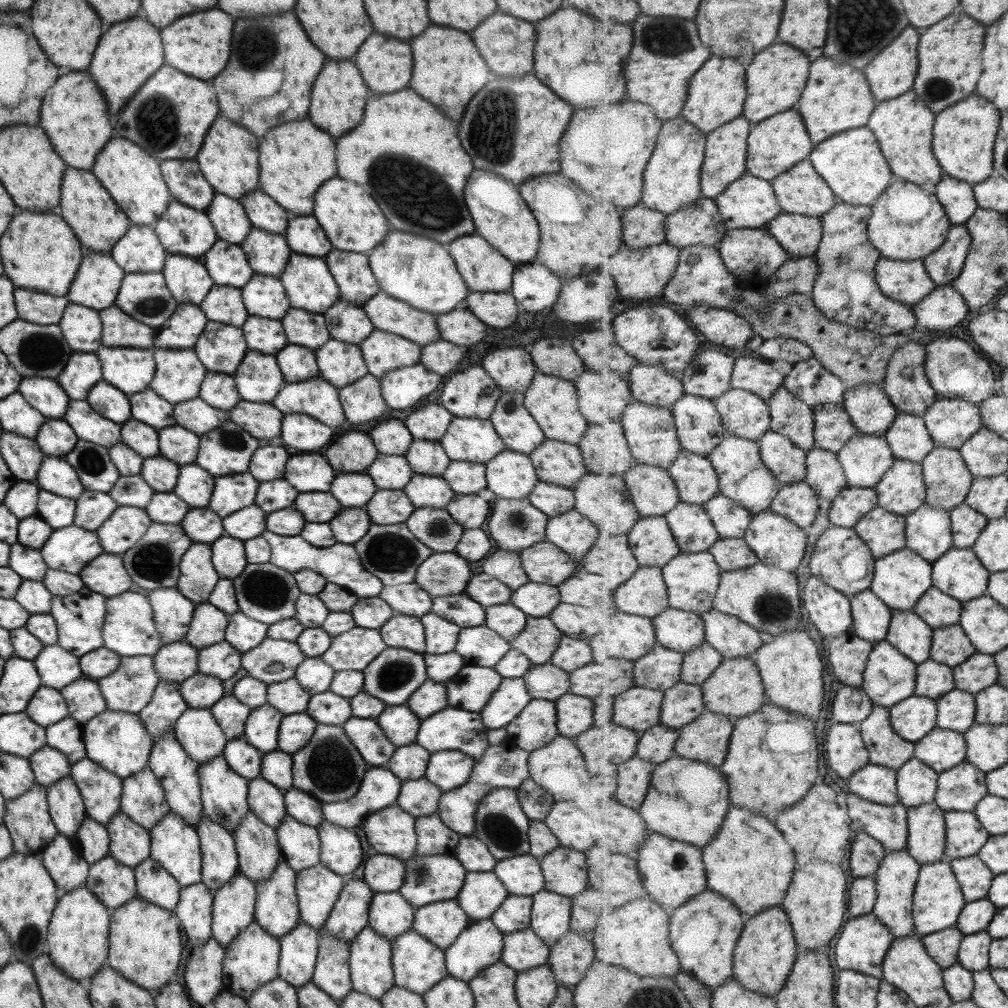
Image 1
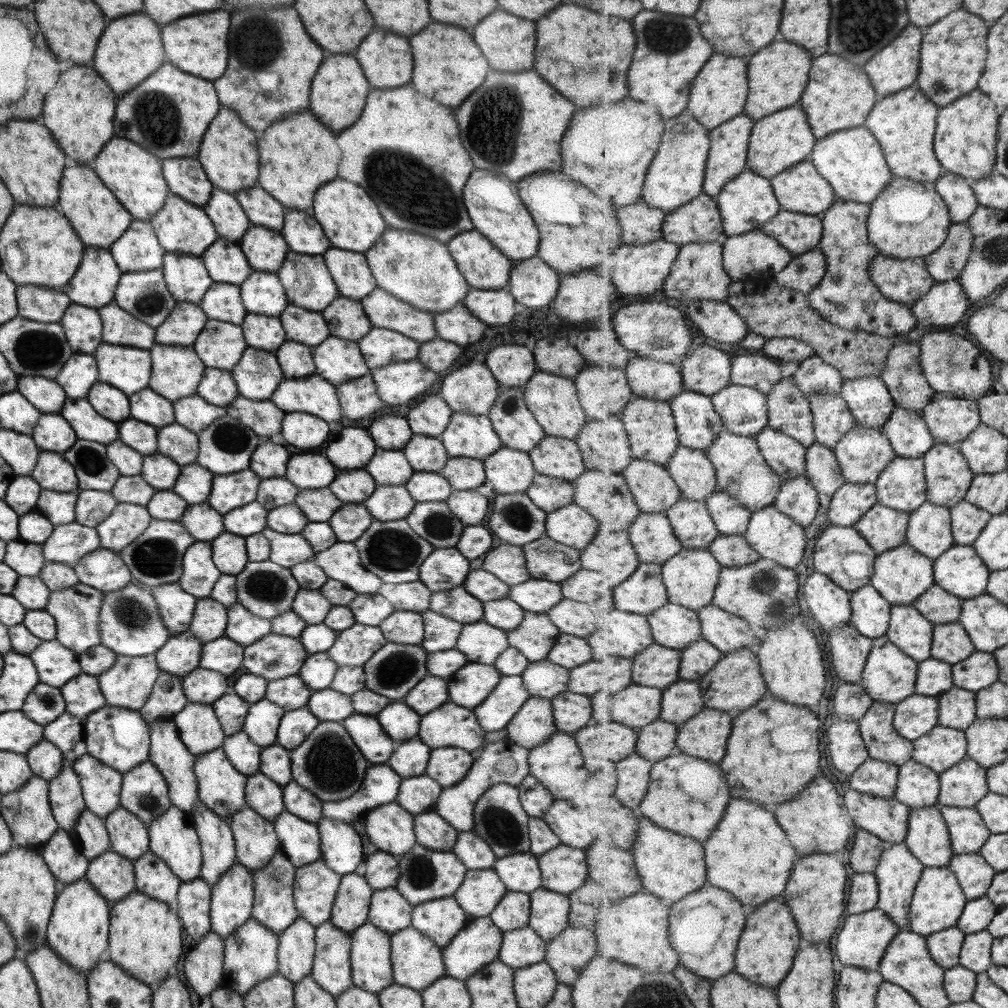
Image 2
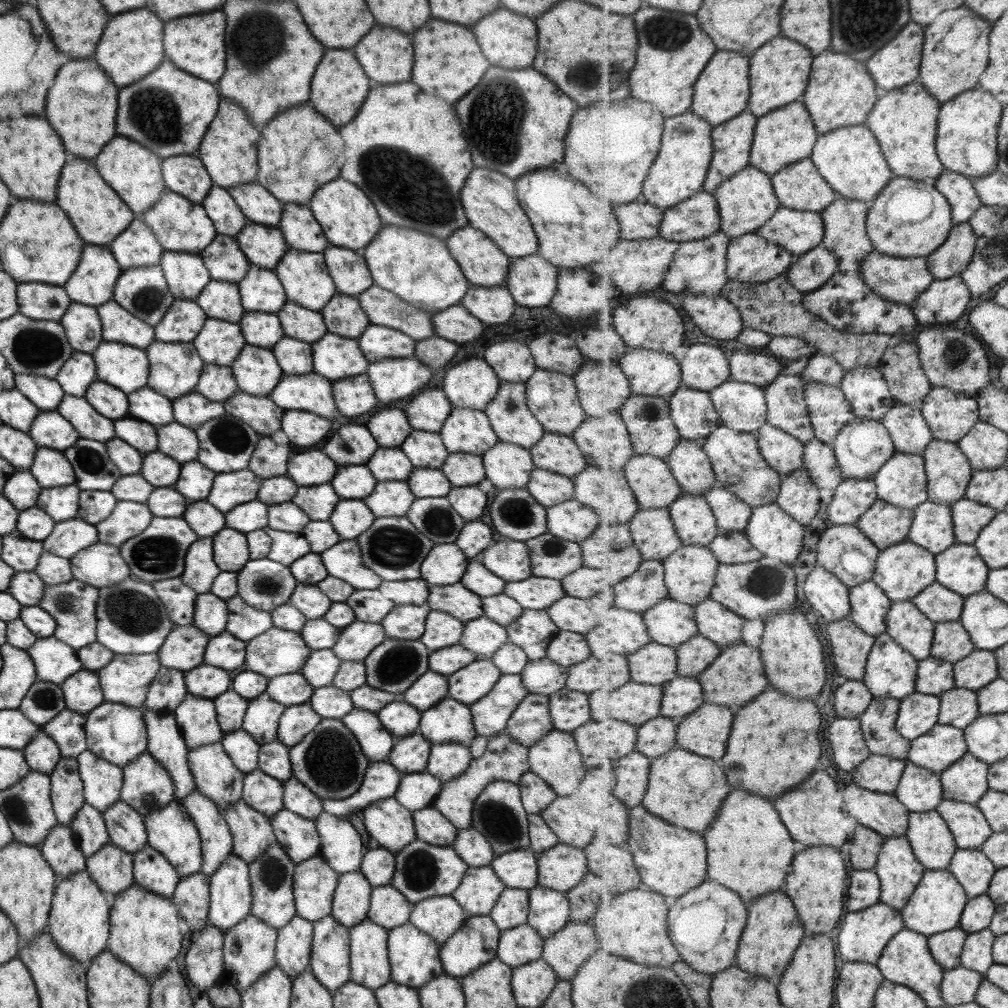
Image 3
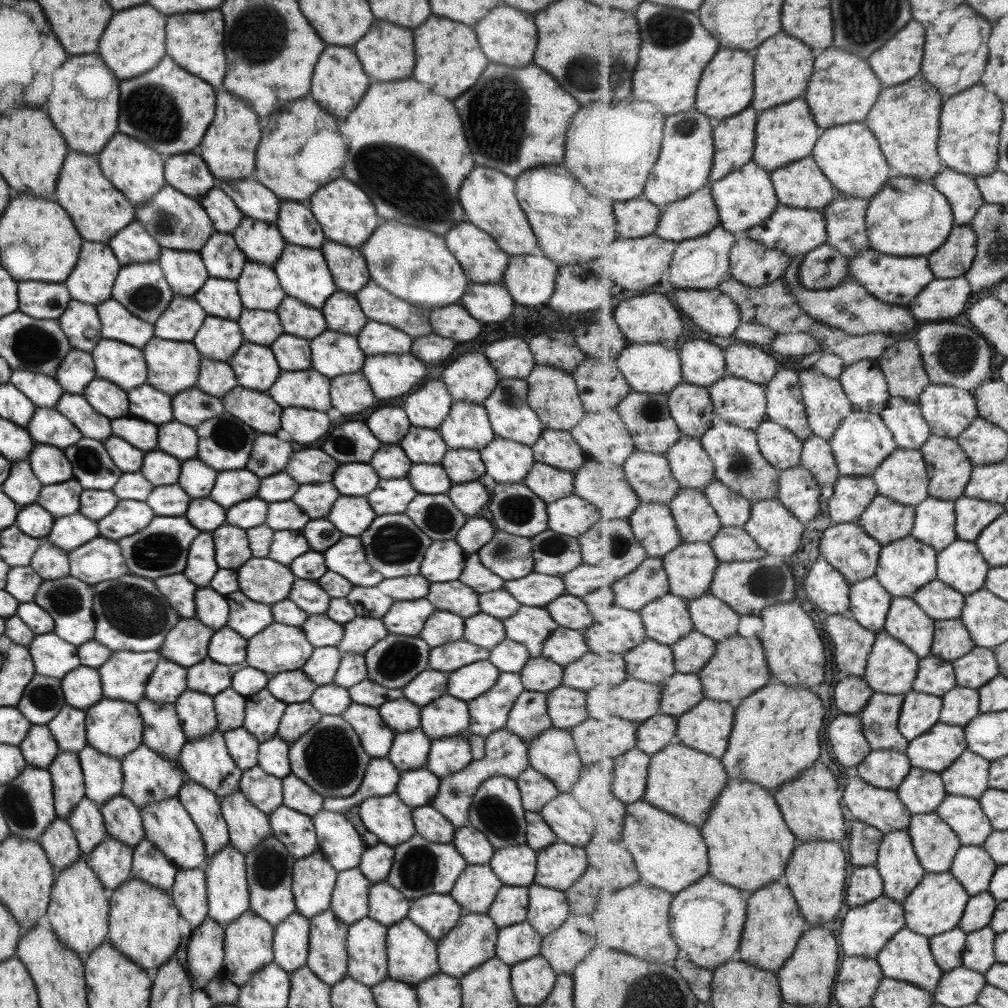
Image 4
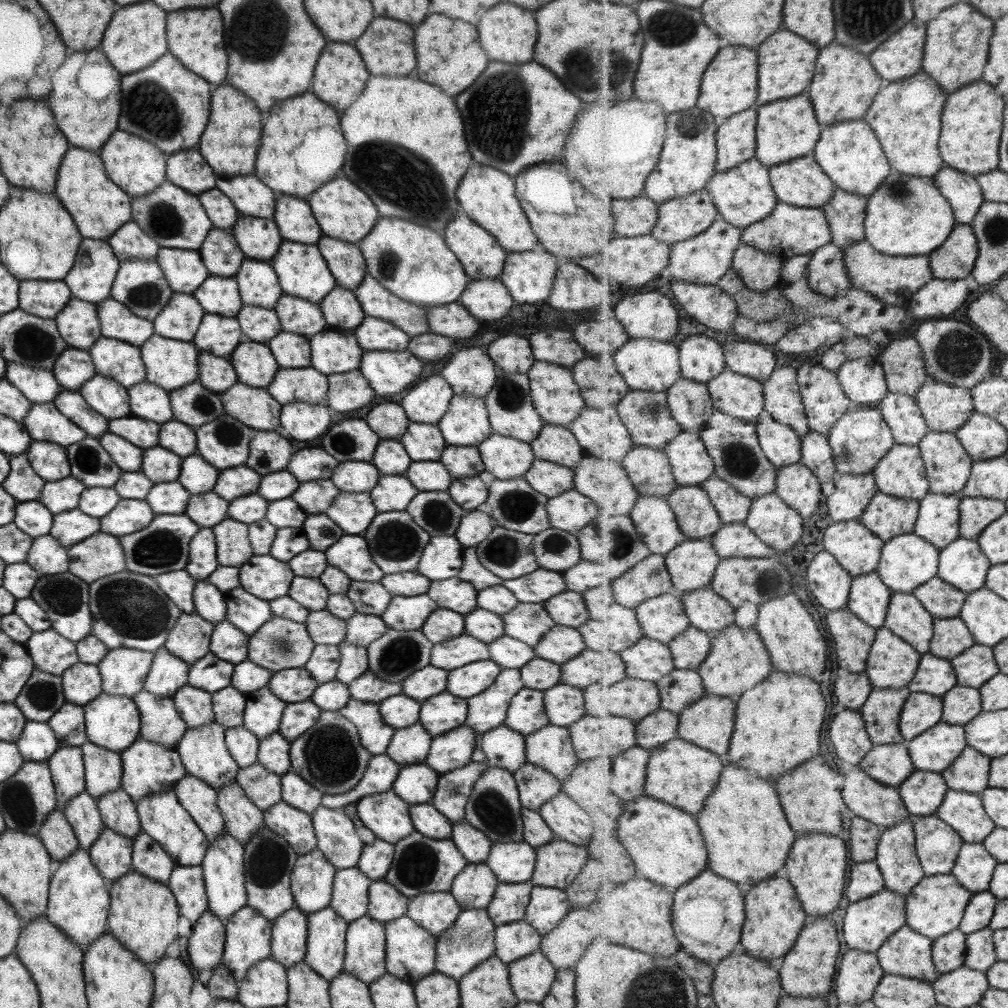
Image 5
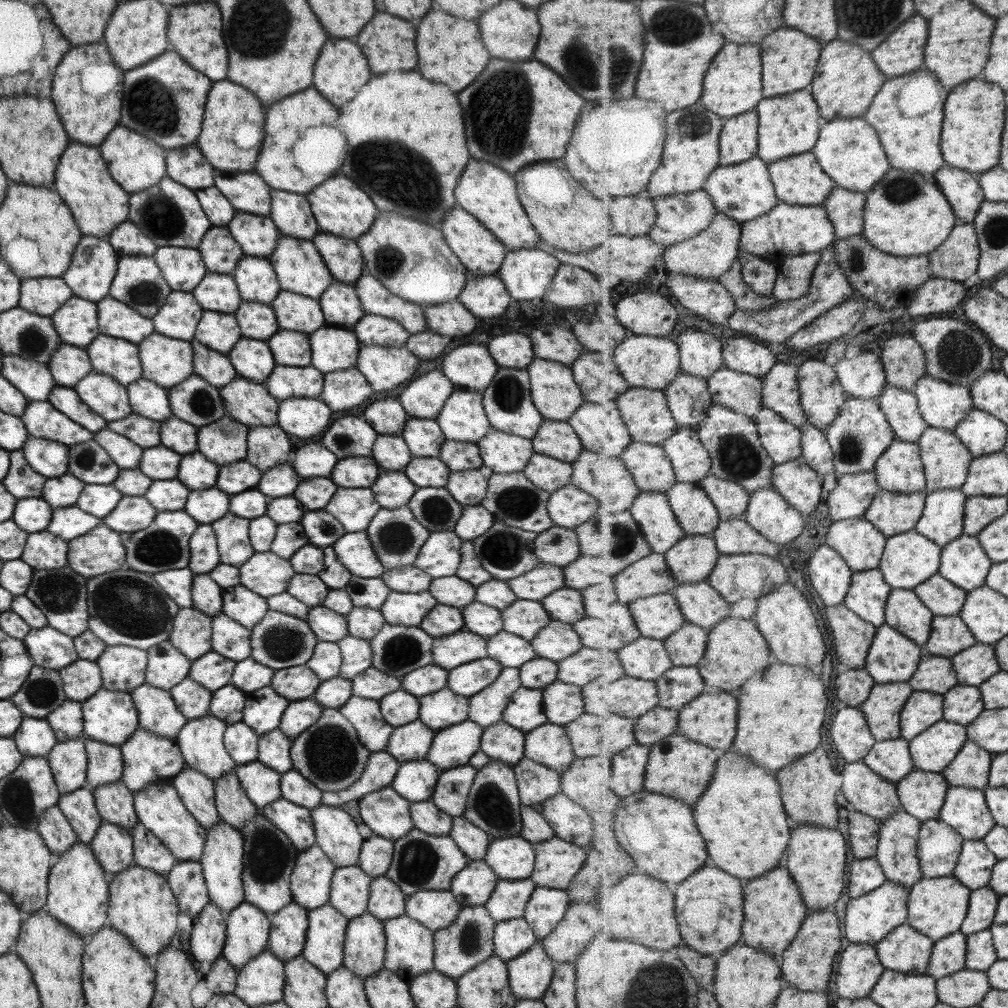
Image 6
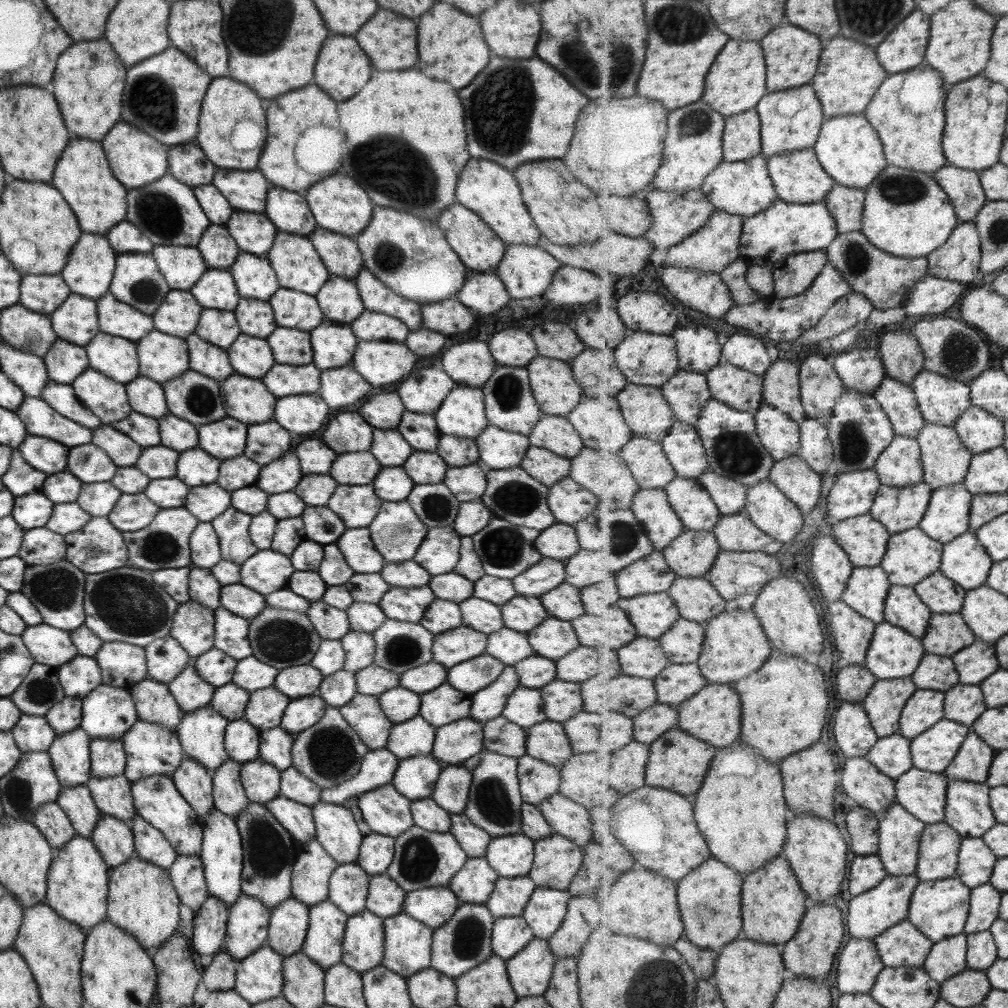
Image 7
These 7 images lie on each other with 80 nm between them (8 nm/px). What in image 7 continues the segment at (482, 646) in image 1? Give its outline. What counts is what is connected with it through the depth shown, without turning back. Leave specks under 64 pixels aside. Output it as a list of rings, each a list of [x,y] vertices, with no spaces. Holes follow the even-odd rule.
[[[472,596],[463,600],[458,606],[462,618],[461,624],[475,632],[488,635],[502,627],[500,608],[487,600]]]

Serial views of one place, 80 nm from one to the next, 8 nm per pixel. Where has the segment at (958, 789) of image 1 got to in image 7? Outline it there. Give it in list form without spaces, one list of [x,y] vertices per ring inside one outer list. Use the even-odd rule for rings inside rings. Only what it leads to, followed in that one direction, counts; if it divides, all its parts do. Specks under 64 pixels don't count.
[[[971,730],[959,749],[958,755],[954,758],[954,762],[947,767],[944,774],[949,780],[986,782],[997,752],[977,732]]]

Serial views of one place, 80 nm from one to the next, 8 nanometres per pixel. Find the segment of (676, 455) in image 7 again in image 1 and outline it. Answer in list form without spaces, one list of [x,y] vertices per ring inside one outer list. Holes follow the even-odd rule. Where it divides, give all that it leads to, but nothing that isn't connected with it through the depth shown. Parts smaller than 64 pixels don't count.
[[[683,448],[678,459],[668,468],[668,471],[674,477],[675,484],[678,485],[682,502],[705,505],[720,493],[720,478],[708,456],[689,452]]]

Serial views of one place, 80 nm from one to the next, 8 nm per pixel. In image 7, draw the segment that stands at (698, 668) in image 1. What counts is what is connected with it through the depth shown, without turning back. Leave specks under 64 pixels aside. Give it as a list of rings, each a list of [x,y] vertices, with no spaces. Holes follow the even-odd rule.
[[[681,618],[660,641],[672,664],[697,663],[706,642],[706,627],[702,623]]]

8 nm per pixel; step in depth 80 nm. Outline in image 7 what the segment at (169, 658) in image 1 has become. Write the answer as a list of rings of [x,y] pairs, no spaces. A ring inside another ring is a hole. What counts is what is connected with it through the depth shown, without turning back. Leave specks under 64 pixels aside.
[[[185,600],[175,610],[168,635],[194,659],[212,647],[213,616],[213,611],[195,600]]]

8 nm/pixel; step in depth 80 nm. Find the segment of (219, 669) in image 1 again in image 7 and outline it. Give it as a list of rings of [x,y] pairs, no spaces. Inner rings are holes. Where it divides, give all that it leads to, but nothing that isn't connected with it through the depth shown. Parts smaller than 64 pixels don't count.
[[[219,606],[213,611],[212,647],[224,652],[233,660],[241,660],[252,655],[248,641],[249,622],[229,613]]]

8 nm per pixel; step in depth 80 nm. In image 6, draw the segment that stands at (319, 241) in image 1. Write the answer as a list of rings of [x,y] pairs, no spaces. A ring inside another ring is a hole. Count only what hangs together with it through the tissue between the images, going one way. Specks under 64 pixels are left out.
[[[270,190],[269,218],[282,236],[299,240],[313,240],[319,232],[307,200],[291,192]]]

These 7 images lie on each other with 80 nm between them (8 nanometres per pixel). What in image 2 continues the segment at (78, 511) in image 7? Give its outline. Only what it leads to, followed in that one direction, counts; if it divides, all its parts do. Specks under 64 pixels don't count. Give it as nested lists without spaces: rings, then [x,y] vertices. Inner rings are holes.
[[[76,522],[55,526],[41,546],[44,561],[71,569],[85,555],[101,547],[96,530]]]

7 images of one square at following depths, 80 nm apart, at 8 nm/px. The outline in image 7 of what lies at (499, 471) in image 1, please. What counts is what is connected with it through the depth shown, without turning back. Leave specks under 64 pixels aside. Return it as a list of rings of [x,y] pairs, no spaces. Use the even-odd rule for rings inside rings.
[[[487,425],[474,438],[478,458],[490,469],[520,466],[521,460],[530,447],[528,438]]]

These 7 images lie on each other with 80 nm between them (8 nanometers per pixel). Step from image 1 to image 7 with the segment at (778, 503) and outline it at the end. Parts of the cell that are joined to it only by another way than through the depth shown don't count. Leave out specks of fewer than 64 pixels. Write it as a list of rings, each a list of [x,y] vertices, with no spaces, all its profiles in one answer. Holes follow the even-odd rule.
[[[800,454],[776,461],[770,479],[798,504],[802,512],[811,512],[821,498],[823,474],[815,472]]]

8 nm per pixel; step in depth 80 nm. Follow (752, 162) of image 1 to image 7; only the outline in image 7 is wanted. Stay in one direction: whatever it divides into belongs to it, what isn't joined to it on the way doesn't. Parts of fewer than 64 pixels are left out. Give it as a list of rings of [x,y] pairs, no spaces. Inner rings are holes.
[[[811,84],[768,93],[756,109],[762,121],[762,154],[765,157],[814,148],[819,141],[822,126],[827,120],[823,112],[822,101],[819,100]]]

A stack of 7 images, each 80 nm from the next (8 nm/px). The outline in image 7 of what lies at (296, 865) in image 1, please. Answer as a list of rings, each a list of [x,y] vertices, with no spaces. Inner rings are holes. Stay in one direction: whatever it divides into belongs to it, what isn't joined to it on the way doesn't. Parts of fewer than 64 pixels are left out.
[[[281,795],[266,802],[264,807],[271,813],[273,819],[289,833],[296,845],[305,844],[314,839],[312,807],[287,800]]]

